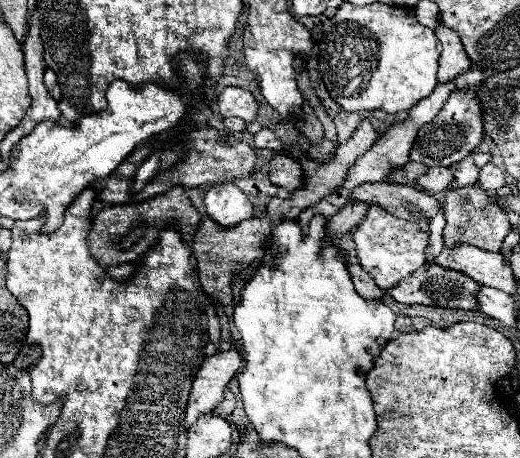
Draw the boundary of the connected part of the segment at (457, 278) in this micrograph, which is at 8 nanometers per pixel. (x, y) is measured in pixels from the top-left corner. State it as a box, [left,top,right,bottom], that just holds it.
[389,263,479,311]

